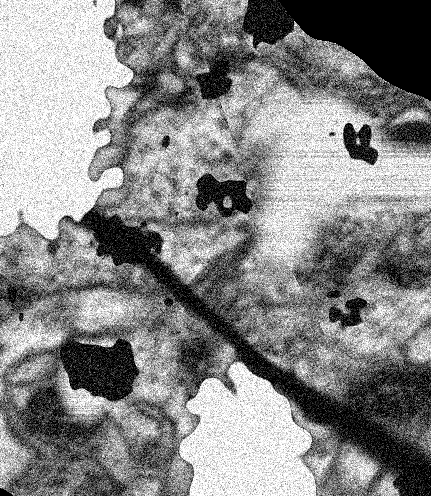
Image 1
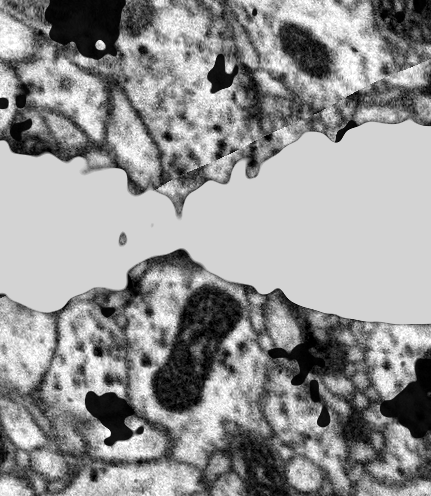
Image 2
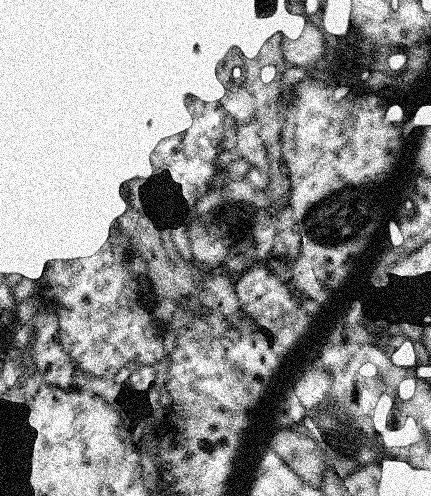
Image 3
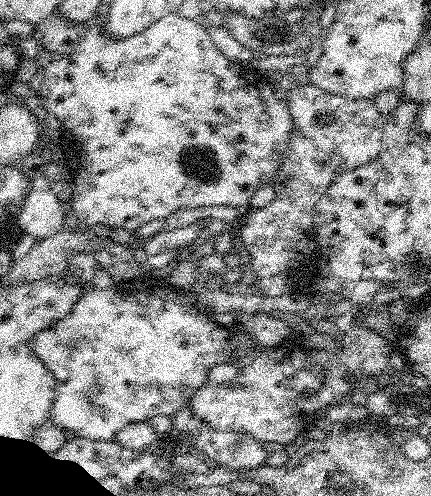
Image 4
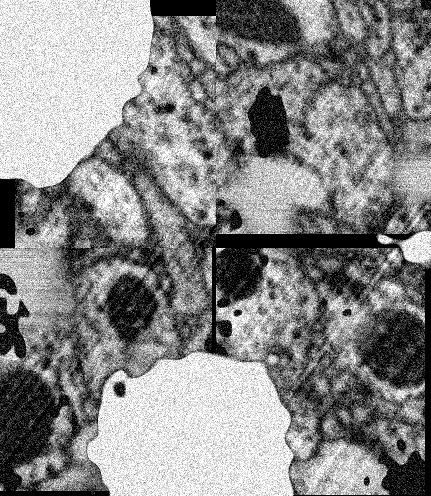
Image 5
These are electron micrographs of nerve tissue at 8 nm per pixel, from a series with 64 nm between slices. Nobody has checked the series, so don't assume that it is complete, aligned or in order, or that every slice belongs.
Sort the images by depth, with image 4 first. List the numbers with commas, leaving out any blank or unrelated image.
4, 3, 2, 1, 5

